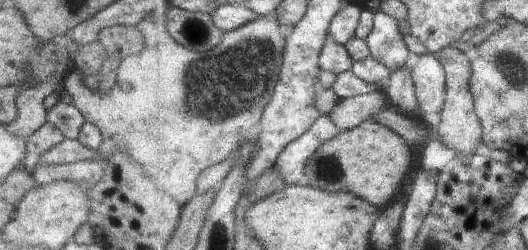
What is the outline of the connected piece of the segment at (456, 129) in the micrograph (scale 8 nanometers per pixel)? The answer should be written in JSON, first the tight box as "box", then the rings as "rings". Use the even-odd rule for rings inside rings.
{"box":[436,45,484,162],"rings":[[[455,45],[443,48],[436,56],[444,62],[448,73],[448,104],[441,114],[440,131],[441,142],[461,156],[466,162],[476,154],[475,149],[479,142],[484,141],[484,125],[480,114],[476,110],[476,99],[472,92],[472,79],[474,78],[473,56],[470,52],[461,51]]]}

